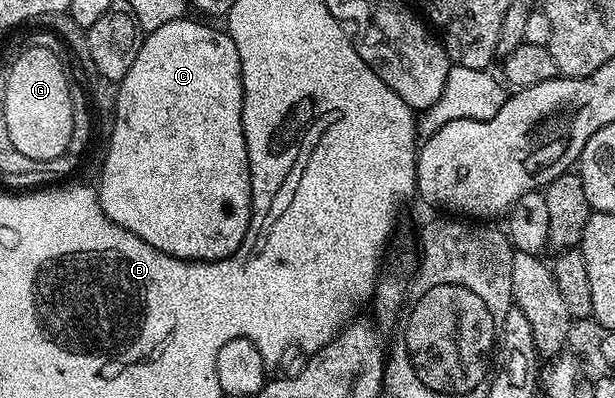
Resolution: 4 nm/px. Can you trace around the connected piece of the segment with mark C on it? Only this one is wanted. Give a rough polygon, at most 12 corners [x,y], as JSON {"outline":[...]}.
{"outline":[[179,19],[117,82],[96,188],[181,261],[250,226],[242,68]]}

